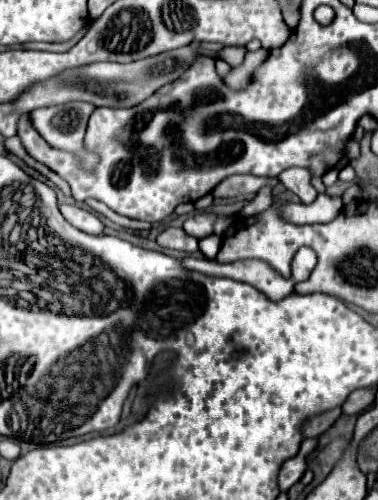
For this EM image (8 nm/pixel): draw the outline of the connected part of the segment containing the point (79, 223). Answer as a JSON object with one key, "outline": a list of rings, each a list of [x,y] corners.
{"outline":[[[60,205],[60,213],[66,217],[66,221],[70,221],[74,227],[78,227],[84,233],[100,235],[102,229],[104,229],[102,221],[94,213],[86,211],[78,205]]]}

